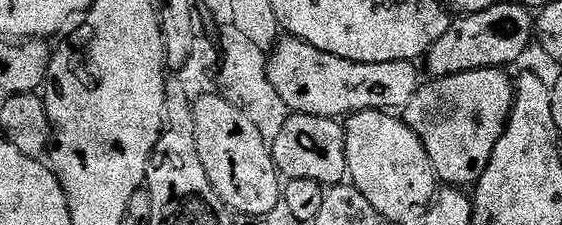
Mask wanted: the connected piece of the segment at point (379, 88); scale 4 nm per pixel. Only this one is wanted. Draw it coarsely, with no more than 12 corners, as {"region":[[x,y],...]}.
{"region":[[290,35],[268,56],[293,113],[403,110],[422,83],[411,60],[326,54]]}

